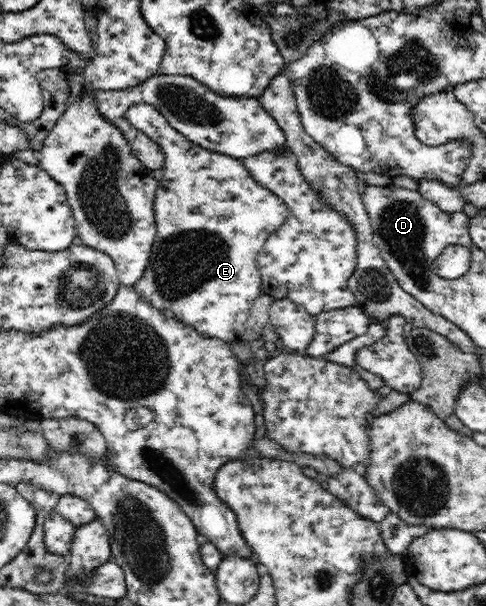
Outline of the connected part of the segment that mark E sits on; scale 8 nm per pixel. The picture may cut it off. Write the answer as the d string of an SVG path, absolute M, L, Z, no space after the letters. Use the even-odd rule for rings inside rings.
M139 103L133 104L126 112L127 120L139 131L144 132L153 139L162 149L164 154L164 172L163 178L160 180L157 192L154 200L154 219L156 226L156 238L152 246L152 254L149 259L149 264L145 268L145 272L139 278L139 282L134 284L134 289L143 297L143 299L149 301L149 304L153 305L158 311L165 312L171 317L175 317L177 321L181 321L183 325L189 325L189 328L195 329L201 337L217 338L221 341L231 342L236 340L245 332L245 322L249 318L249 310L253 306L257 297L262 293L262 279L260 273L260 267L258 266L258 257L263 250L265 241L269 239L285 222L287 216L289 216L289 209L286 208L285 203L277 197L277 195L271 193L269 189L262 187L251 176L251 173L245 168L242 163L242 159L233 158L224 154L219 154L211 150L207 150L205 147L199 147L196 143L191 142L185 135L181 134L176 127L173 127L168 119L160 113L160 110L154 108L149 104Z

